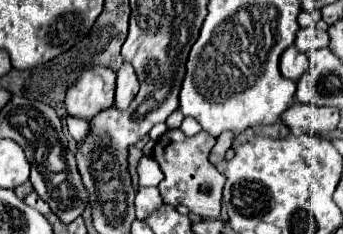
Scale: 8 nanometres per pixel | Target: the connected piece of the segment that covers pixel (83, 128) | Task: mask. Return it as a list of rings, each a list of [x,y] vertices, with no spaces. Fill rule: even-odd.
[[[68,117],[68,131],[78,143],[82,143],[82,139],[86,139],[86,131],[90,131],[90,123],[76,117]]]

